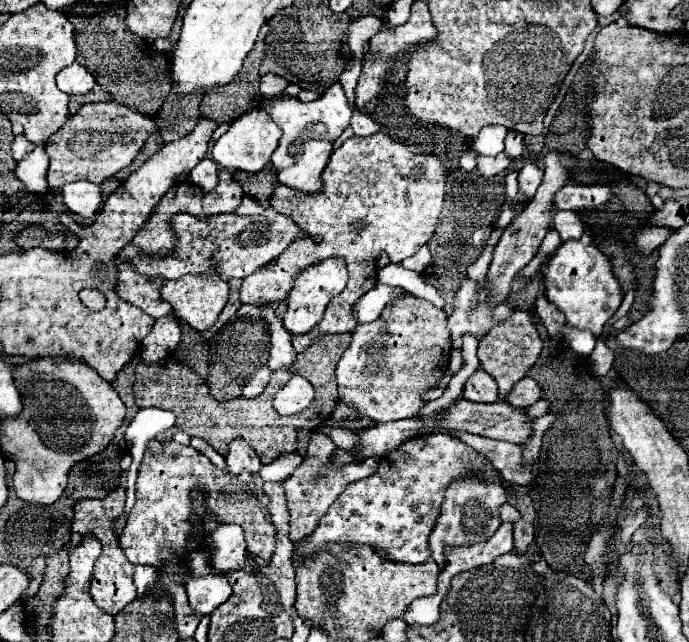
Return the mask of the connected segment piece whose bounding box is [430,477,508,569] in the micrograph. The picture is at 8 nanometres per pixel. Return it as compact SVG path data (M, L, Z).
M464 477L454 481L446 491L442 515L438 517L438 523L430 535L430 549L438 567L444 569L444 547L466 547L492 537L496 533L496 527L500 527L502 523L498 511L504 503L508 503L508 497L502 483L484 483L476 477Z

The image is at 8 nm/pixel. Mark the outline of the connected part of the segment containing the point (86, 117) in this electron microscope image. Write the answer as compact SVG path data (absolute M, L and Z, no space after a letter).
M86 103L74 113L60 131L46 141L46 153L50 157L48 183L52 189L60 189L72 181L90 181L100 185L104 179L114 177L120 169L128 167L132 159L144 147L148 135L160 131L154 117L134 113L124 105L110 103Z

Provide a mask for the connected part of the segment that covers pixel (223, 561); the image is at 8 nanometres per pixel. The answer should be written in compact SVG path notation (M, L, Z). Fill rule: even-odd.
M240 525L216 527L212 531L212 535L208 539L204 539L198 547L204 547L204 545L208 545L214 551L212 567L215 572L240 569L244 565L244 553L248 547L244 541L244 529Z

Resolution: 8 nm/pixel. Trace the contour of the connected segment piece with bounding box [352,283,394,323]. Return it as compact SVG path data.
M378 283L372 291L364 293L364 297L360 297L360 301L354 303L352 307L356 323L364 323L364 319L378 319L386 303L392 299L392 295L394 295L394 289L382 283Z

